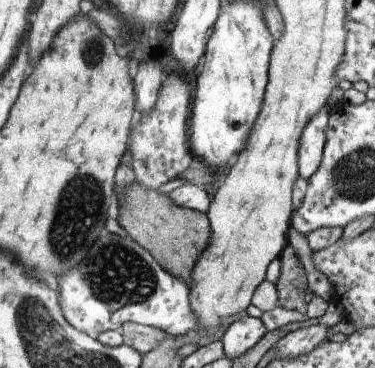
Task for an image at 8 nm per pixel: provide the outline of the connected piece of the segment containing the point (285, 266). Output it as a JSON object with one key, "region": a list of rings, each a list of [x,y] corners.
{"region":[[[288,243],[279,255],[279,277],[275,283],[281,307],[303,311],[307,307],[305,295],[309,293],[308,273],[296,247]]]}

